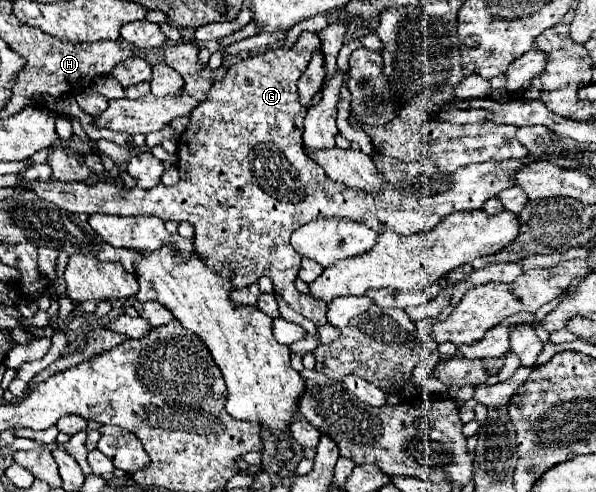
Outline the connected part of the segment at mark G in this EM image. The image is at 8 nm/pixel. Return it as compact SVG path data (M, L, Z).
M303 32L295 48L285 50L269 50L259 56L243 58L227 68L227 74L217 80L203 104L193 108L191 122L187 124L185 132L179 138L179 184L167 188L163 184L143 190L139 186L135 188L119 188L113 182L59 182L59 180L35 180L29 182L21 178L17 188L25 188L35 192L39 198L49 200L57 204L59 208L65 208L73 214L117 214L117 216L157 216L163 222L167 220L187 220L195 226L195 250L205 258L207 264L213 268L221 268L223 264L231 266L233 270L233 284L235 288L245 288L253 282L257 282L261 276L271 278L275 292L301 316L311 320L315 326L325 324L325 312L327 304L321 304L321 300L313 300L311 296L301 294L295 288L297 272L301 266L301 256L293 250L289 244L291 234L315 220L315 218L349 218L355 222L361 222L375 232L397 232L403 236L429 230L437 226L445 216L457 210L475 210L485 204L491 196L499 194L505 188L513 186L513 172L521 168L521 164L529 164L529 160L539 162L541 156L527 154L525 160L505 160L505 162L483 162L483 164L471 164L465 166L453 174L441 174L437 170L437 164L431 160L423 160L423 208L417 208L415 200L411 206L411 200L405 198L405 190L399 196L399 190L393 182L389 182L389 164L385 164L385 188L381 192L361 192L355 188L347 188L341 182L333 182L325 176L325 172L303 154L301 136L303 136L303 118L305 108L299 102L297 94L297 80L303 74L307 62L311 60L311 54L319 46L319 36L315 32Z

